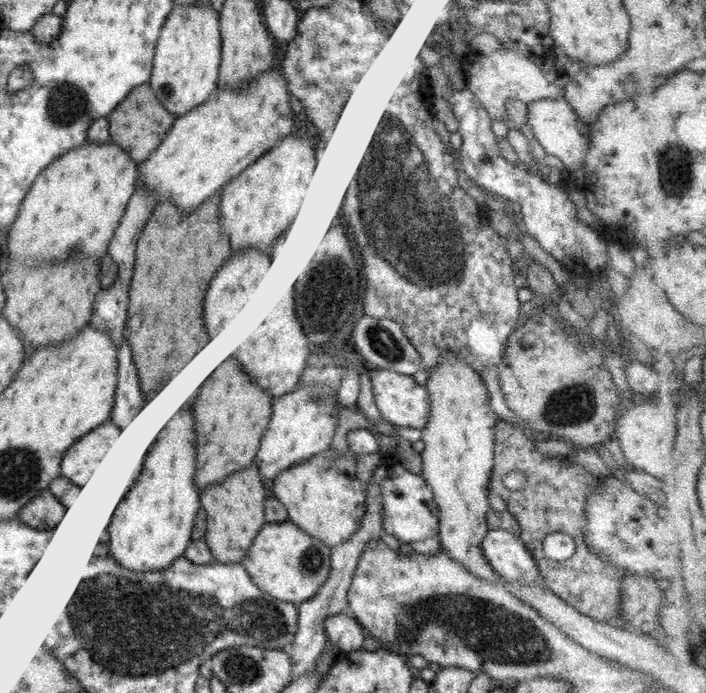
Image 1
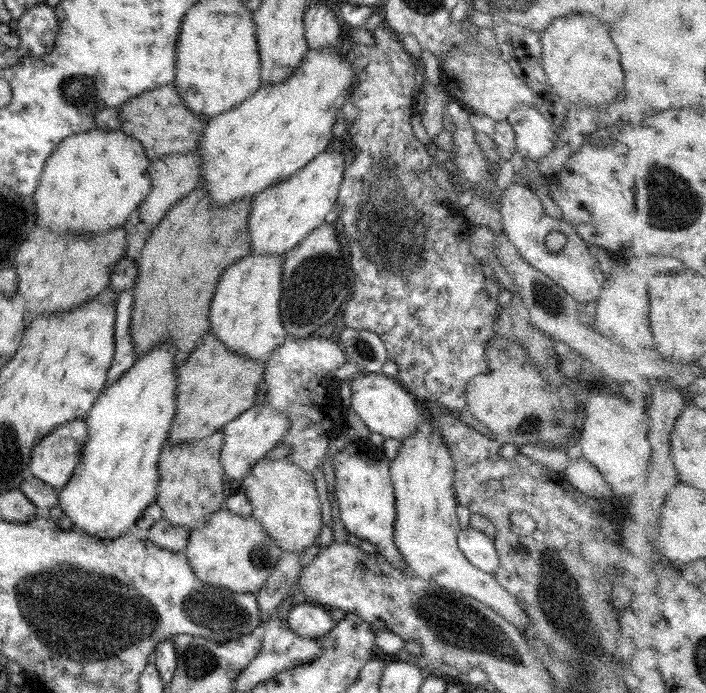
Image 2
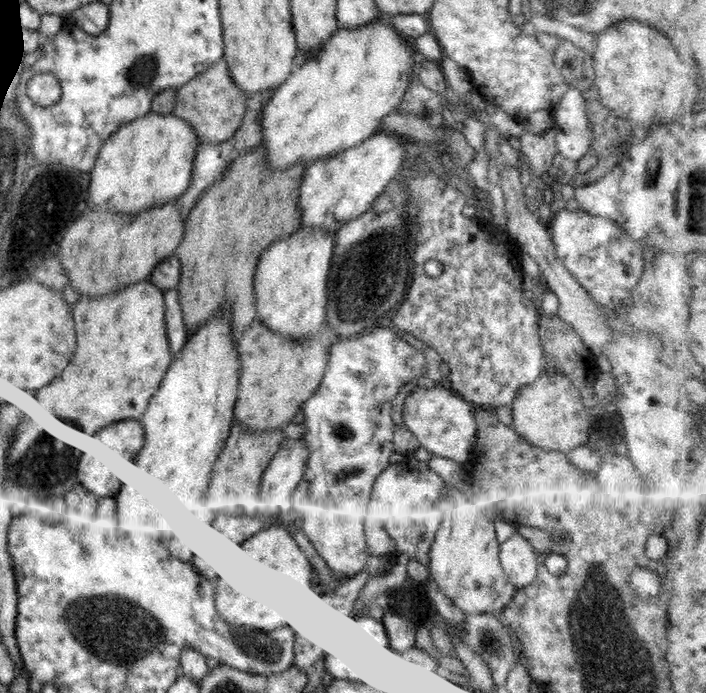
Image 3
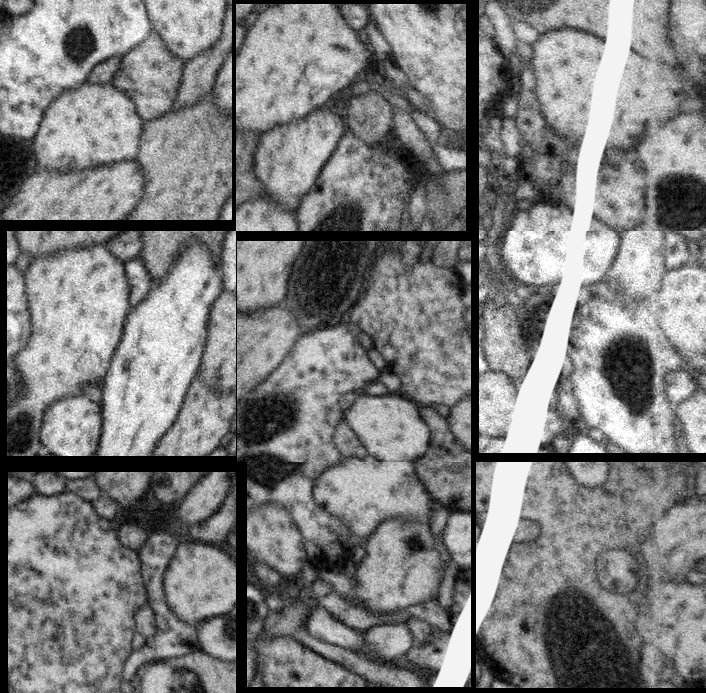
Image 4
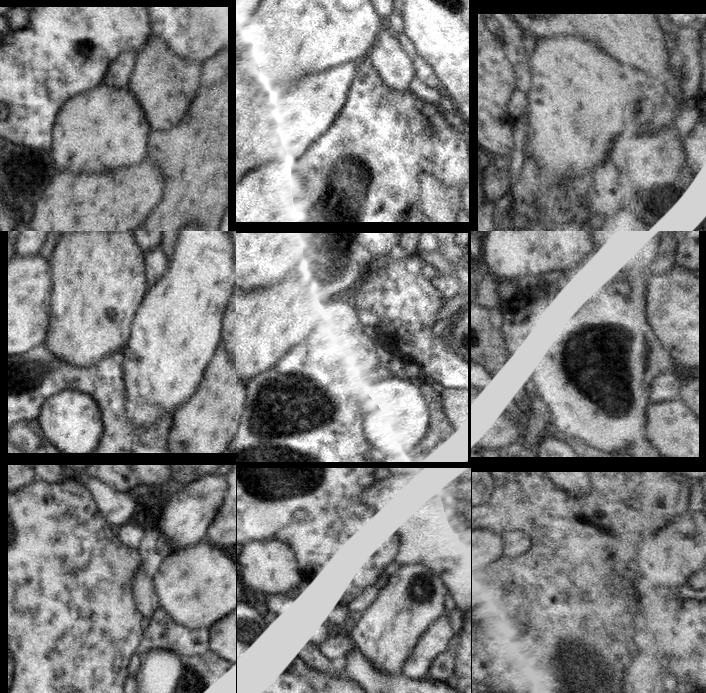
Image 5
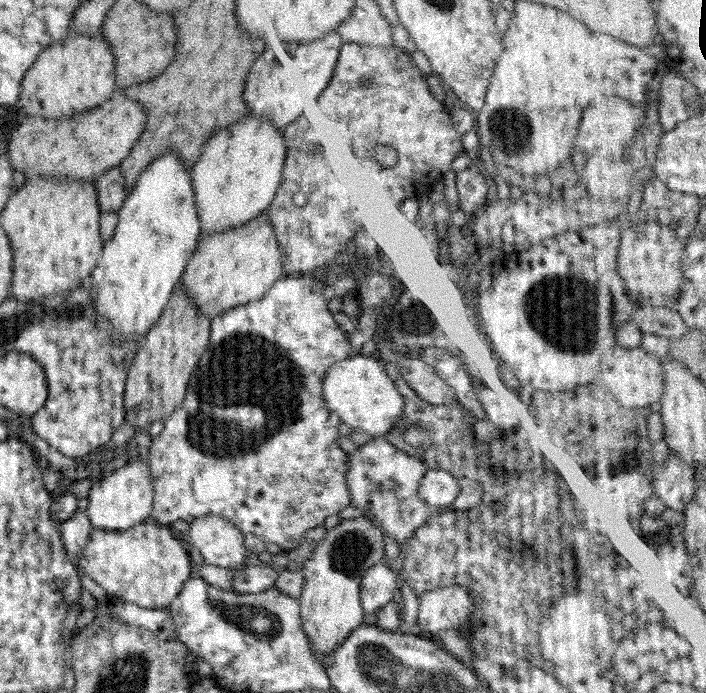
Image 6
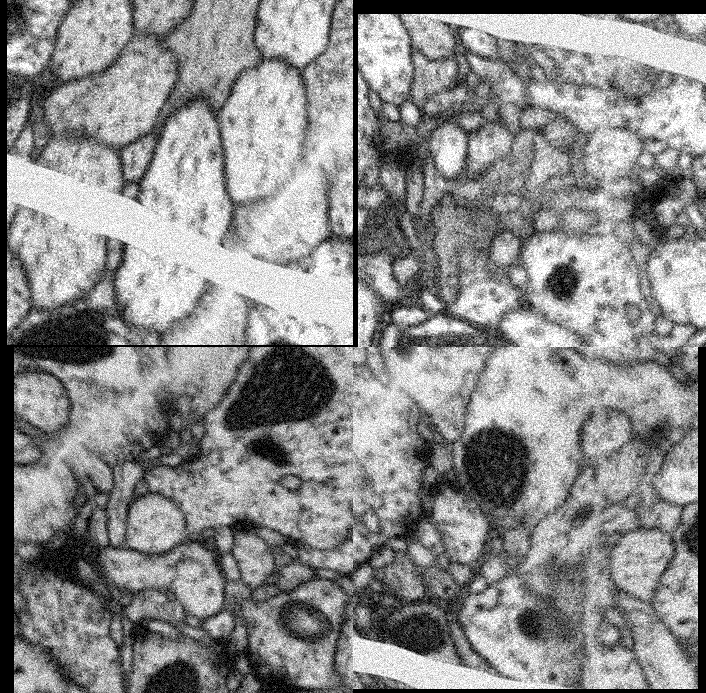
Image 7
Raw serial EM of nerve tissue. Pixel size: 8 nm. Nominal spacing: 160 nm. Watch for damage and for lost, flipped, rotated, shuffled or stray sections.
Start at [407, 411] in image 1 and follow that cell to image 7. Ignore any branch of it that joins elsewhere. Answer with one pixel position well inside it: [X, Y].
[378, 43]

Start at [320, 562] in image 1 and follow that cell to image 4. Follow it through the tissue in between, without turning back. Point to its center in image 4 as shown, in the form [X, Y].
[202, 580]

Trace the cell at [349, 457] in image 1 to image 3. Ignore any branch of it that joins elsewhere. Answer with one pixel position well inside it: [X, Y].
[338, 535]

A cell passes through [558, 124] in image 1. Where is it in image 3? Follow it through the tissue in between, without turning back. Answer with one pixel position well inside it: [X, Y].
[573, 134]

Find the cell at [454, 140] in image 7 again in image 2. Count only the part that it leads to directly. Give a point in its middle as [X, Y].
[478, 549]

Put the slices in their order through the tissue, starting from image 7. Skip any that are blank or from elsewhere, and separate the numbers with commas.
7, 6, 5, 4, 3, 2, 1

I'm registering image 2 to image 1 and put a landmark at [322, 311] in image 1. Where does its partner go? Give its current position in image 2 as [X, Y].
[298, 314]

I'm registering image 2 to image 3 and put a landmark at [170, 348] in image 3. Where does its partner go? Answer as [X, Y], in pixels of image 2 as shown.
[126, 342]

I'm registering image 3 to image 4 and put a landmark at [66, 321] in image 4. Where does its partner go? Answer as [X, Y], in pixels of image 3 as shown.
[116, 340]

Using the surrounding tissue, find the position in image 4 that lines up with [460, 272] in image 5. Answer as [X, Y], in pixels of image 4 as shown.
[461, 289]

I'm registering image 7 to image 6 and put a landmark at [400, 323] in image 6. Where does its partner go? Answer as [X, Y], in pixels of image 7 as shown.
[414, 636]

